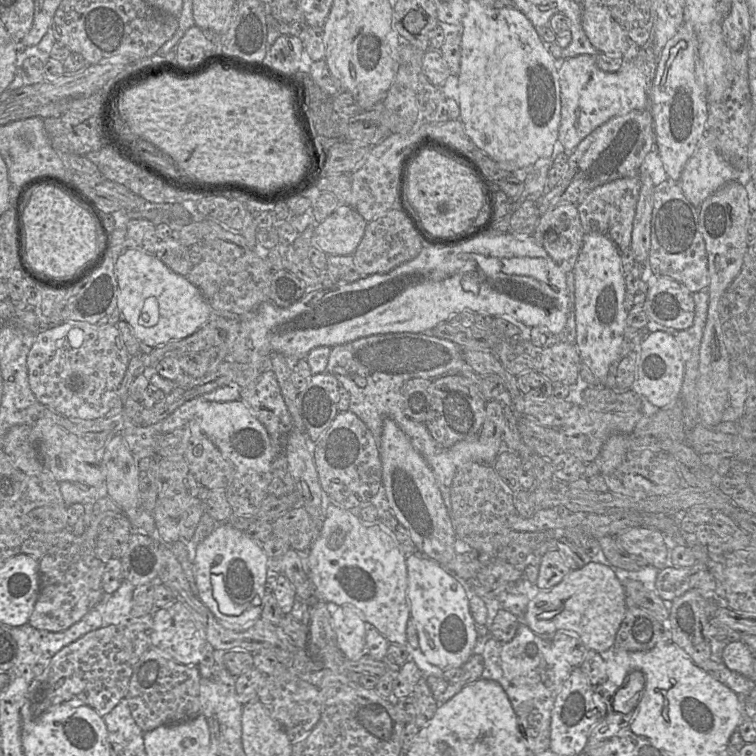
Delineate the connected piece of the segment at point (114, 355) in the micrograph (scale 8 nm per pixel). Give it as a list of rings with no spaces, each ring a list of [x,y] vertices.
[[[64,322],[36,333],[27,357],[29,385],[39,403],[60,415],[99,419],[112,408],[129,360],[116,325]]]

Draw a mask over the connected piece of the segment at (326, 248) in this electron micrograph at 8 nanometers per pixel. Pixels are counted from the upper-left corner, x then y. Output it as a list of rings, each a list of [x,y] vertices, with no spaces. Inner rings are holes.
[[[340,204],[329,217],[317,224],[313,244],[326,255],[353,255],[367,223],[350,205]]]

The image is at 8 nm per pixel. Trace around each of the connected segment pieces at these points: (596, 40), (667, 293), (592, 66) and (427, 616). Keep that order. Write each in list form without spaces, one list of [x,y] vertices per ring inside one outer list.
[[[601,5],[582,6],[582,27],[599,53],[611,58],[623,58],[628,50],[628,35]]]
[[[651,274],[648,279],[649,289],[643,311],[649,321],[678,331],[690,328],[695,316],[693,293],[670,277]]]
[[[591,55],[559,59],[557,63],[561,99],[560,151],[571,154],[585,137],[611,118],[646,109],[651,82],[635,61],[623,60],[620,69],[614,73],[599,69]]]
[[[423,553],[406,555],[407,595],[410,618],[413,619],[418,634],[421,651],[426,659],[441,669],[462,667],[474,653],[478,633],[469,606],[469,597],[465,588],[443,565],[427,558]]]

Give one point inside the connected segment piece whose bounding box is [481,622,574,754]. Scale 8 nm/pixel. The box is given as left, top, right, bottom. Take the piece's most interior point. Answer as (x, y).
(532, 672)

